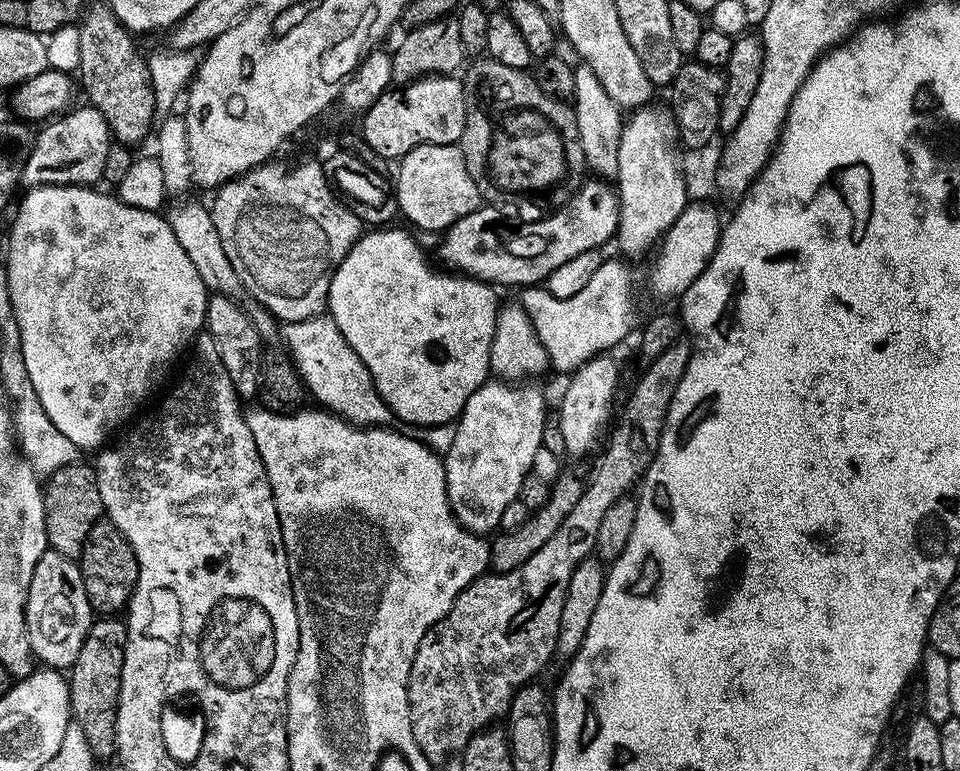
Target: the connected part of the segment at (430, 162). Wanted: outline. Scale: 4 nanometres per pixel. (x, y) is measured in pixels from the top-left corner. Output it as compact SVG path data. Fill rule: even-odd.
M459 143L423 144L401 156L400 169L394 176L394 204L416 228L424 232L443 233L460 218L474 214L482 207L482 197L470 170L466 170L466 158Z

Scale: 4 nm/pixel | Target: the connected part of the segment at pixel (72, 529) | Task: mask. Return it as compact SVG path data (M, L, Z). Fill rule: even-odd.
M83 462L60 467L48 478L43 494L49 549L64 557L79 559L92 524L104 514L95 469L89 463L86 465Z

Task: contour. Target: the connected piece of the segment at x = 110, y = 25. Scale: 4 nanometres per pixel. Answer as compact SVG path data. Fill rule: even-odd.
M89 3L78 21L78 31L78 84L88 95L87 103L106 118L108 129L119 143L137 146L153 135L158 120L147 59L140 57L133 33L120 23L107 3Z

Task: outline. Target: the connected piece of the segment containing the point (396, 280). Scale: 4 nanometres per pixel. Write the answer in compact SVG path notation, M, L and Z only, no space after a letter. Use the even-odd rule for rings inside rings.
M402 229L365 231L338 266L328 291L327 315L368 367L381 398L395 419L405 420L408 424L453 423L466 406L470 394L482 387L490 376L488 355L496 329L497 289L463 274L440 272L432 272L427 258L416 252L415 242Z

